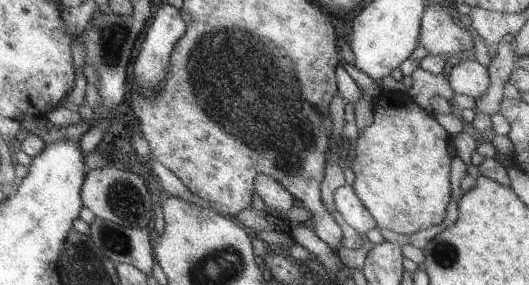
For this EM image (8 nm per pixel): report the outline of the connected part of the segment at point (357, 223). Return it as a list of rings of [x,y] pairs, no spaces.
[[[341,184],[334,191],[336,210],[363,237],[366,232],[377,227],[372,212],[361,202],[353,186]]]

